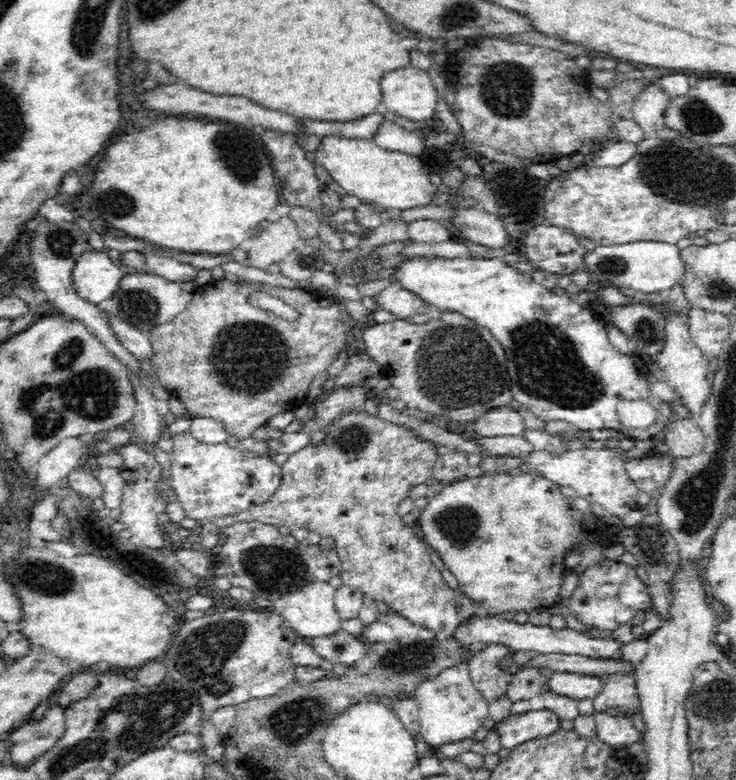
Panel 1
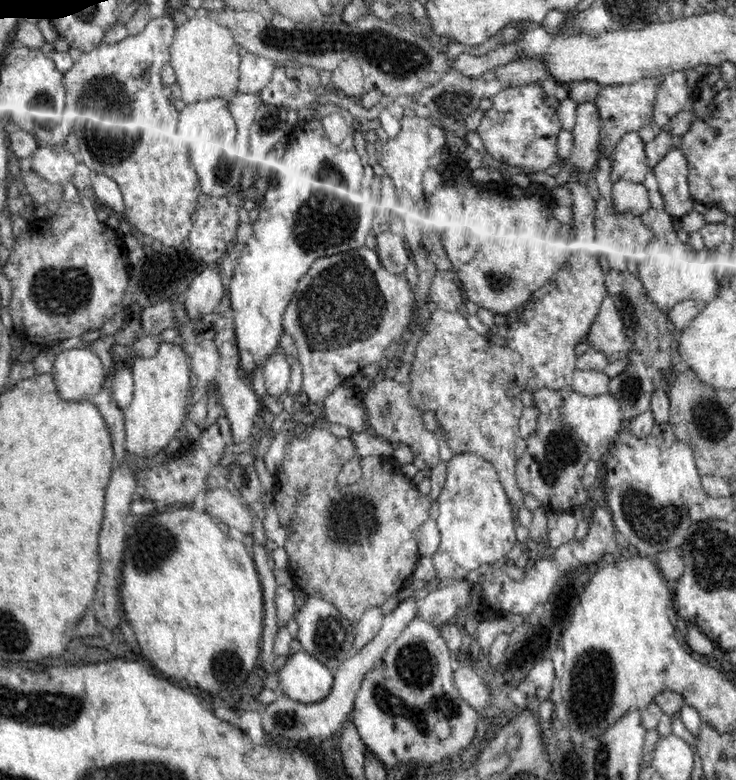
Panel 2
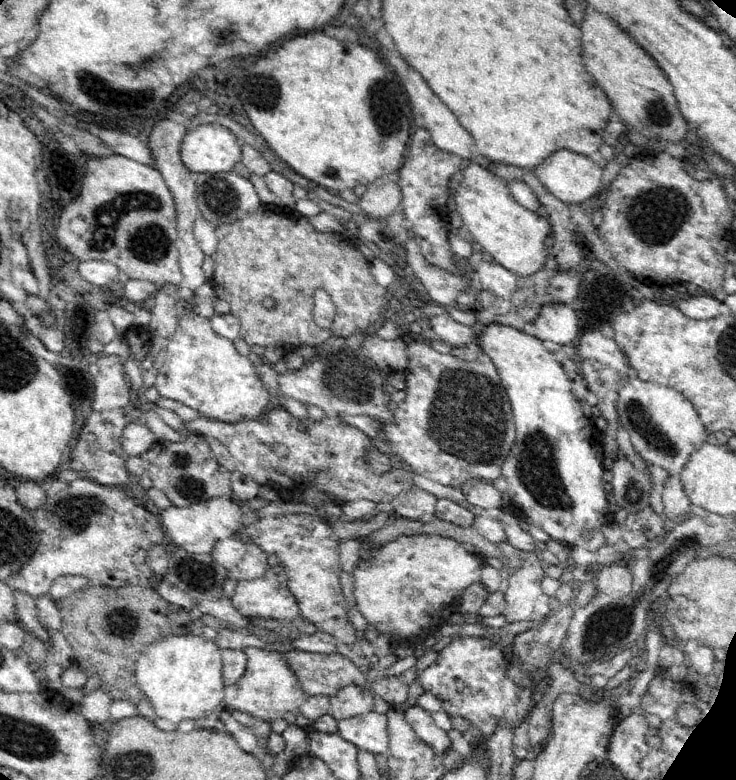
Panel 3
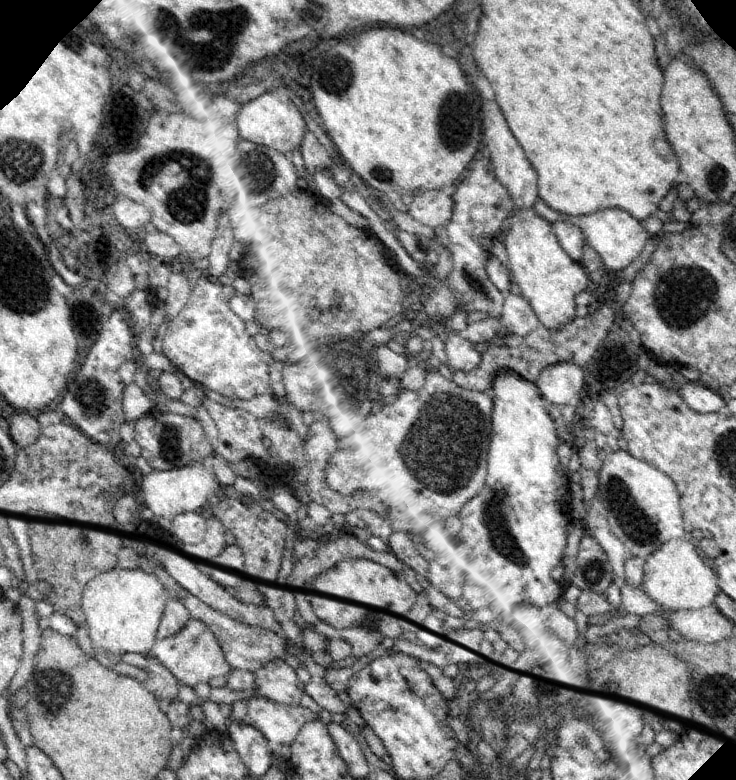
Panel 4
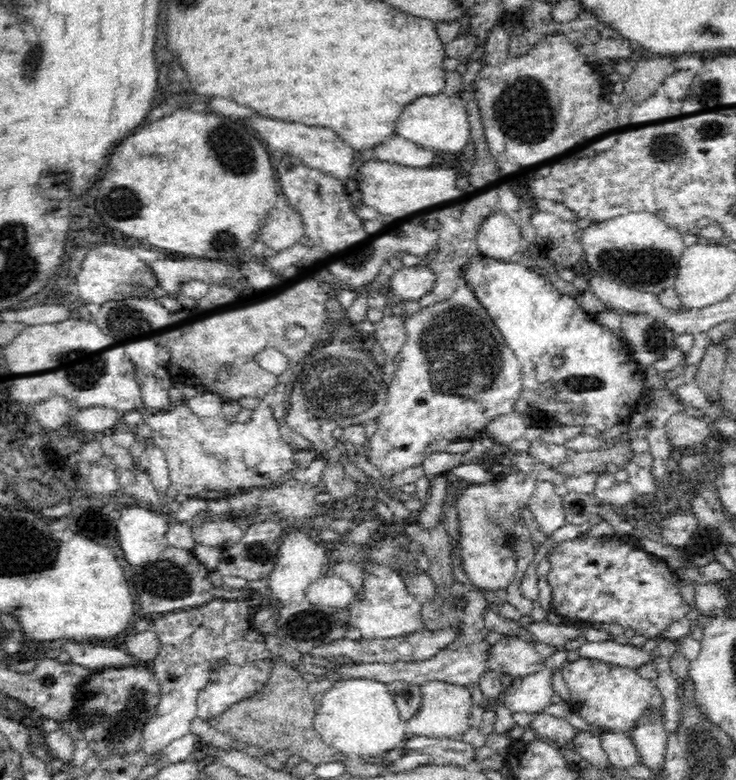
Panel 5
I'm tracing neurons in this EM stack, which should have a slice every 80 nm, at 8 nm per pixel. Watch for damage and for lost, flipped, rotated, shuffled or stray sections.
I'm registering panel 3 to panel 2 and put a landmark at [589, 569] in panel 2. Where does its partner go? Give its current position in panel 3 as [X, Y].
[82, 432]

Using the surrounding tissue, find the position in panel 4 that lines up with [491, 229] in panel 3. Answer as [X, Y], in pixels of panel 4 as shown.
[528, 266]

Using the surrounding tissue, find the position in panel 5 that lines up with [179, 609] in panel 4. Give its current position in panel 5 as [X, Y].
[398, 684]

